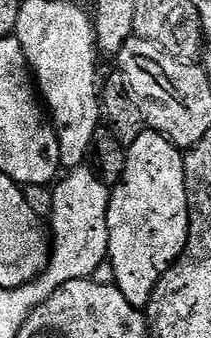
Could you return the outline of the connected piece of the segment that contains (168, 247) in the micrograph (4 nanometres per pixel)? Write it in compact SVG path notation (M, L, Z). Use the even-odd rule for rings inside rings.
M146 128L143 129L142 134L135 140L132 145L125 151L126 162L124 158L124 165L120 170L120 178L122 174L122 183L117 187L113 187L110 195L110 207L108 208L108 244L110 245L110 252L108 255L108 266L114 269L114 278L112 278L113 285L118 287L118 291L124 296L124 300L128 300L128 304L137 306L139 308L149 307L150 297L156 288L156 284L164 276L164 272L168 272L173 266L174 261L182 255L183 250L186 249L186 241L188 240L188 232L190 231L190 213L188 212L188 196L186 195L186 177L184 176L184 164L186 159L183 151L178 147L173 146L163 134L157 134L155 130Z

